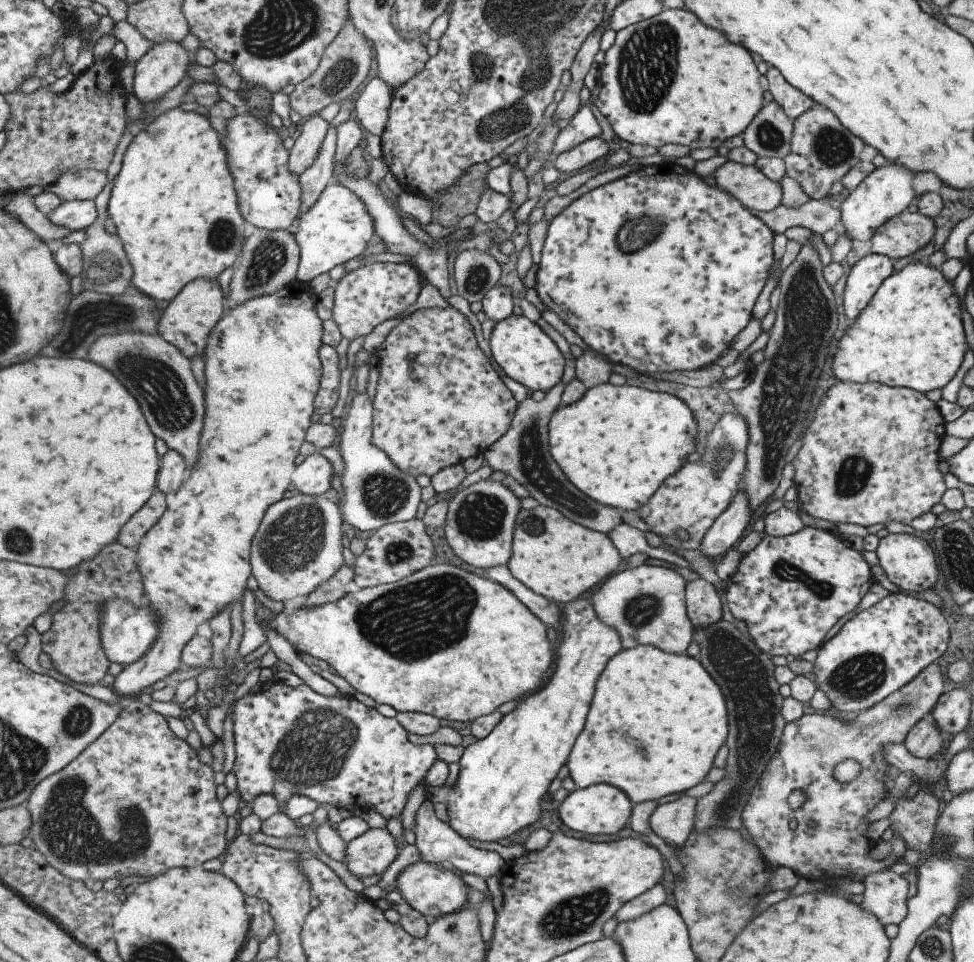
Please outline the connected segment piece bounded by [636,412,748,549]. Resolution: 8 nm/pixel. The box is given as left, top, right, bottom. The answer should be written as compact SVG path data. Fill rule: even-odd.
M737 412L725 413L708 434L699 461L686 462L677 472L667 477L651 498L636 510L639 518L651 526L651 532L661 537L665 546L699 548L707 529L739 491L746 461L744 450L747 439L745 421ZM678 528L685 530L687 540L675 536Z

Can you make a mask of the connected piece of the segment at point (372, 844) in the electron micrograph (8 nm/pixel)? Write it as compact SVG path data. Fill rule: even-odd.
M369 828L346 844L342 863L351 875L362 879L380 875L396 854L397 846L386 828Z

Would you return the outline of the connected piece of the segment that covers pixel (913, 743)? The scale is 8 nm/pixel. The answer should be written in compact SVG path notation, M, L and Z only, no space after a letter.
M928 716L915 723L907 733L904 747L916 759L928 759L939 750L939 731Z

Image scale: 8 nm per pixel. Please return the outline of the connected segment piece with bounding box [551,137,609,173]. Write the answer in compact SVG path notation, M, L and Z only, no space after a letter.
M600 137L590 138L555 156L551 159L551 166L559 173L575 172L575 170L603 158L607 152L609 152L609 147Z

